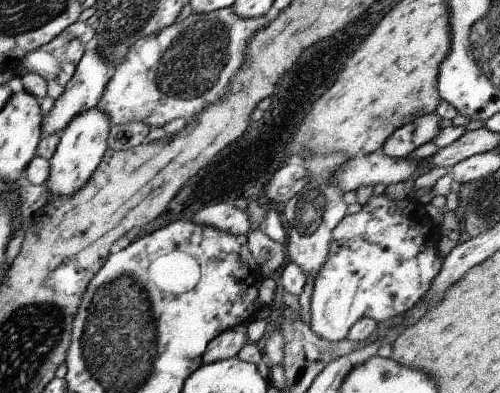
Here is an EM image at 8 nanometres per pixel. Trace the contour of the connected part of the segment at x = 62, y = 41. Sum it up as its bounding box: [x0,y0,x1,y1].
[18,20,96,100]

